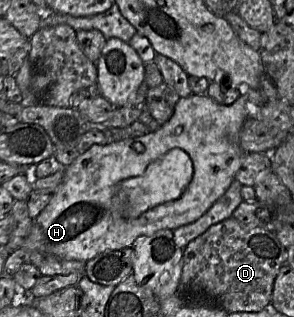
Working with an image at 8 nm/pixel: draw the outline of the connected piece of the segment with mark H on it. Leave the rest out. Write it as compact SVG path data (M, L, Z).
M264 75L260 80L258 88L244 89L240 97L231 105L221 105L216 103L206 94L191 94L188 97L181 97L177 102L172 117L155 132L150 132L144 136L128 138L106 145L94 145L82 155L79 155L71 165L64 168L64 178L56 192L52 194L49 204L33 220L28 236L25 238L22 246L29 249L38 250L44 253L54 255L65 260L79 260L87 262L100 253L112 250L120 250L126 247L132 247L134 241L140 236L149 236L163 229L175 230L181 226L195 222L202 217L212 205L224 195L231 183L235 180L235 174L238 171L245 152L240 146L240 130L251 115L257 115L258 110L269 100L278 98L278 93L272 80Z

